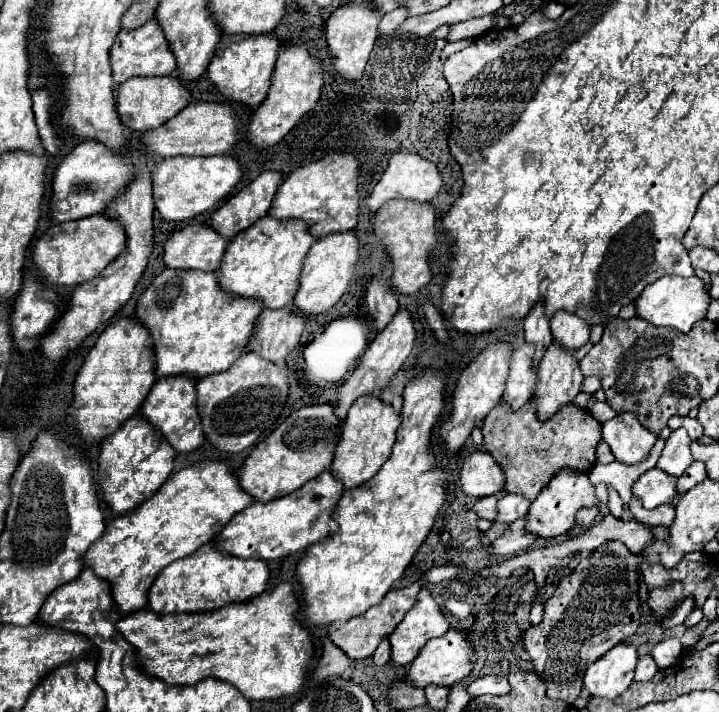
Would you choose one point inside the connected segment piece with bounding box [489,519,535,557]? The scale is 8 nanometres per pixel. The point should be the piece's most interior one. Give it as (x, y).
(515, 539)

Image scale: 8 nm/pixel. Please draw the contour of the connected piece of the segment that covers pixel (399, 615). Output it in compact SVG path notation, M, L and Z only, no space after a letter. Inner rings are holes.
M435 567L435 569L429 569L421 579L417 579L415 583L411 583L409 587L403 587L403 589L393 589L385 595L385 599L371 607L369 611L365 611L363 615L359 615L357 619L349 619L345 623L339 623L339 625L331 625L329 627L329 639L339 647L343 649L343 653L347 653L349 659L367 659L375 653L379 641L387 635L393 633L393 629L403 621L405 613L417 603L417 593L421 587L425 585L437 585L441 581L449 581L449 579L455 579L459 575L459 567Z

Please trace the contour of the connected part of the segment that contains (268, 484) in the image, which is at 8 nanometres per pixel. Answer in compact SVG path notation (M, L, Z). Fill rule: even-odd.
M309 405L291 413L273 433L269 433L243 465L235 471L239 485L245 493L253 495L255 501L267 503L279 497L285 497L307 481L317 477L321 471L331 467L333 447L337 443L339 421L333 413L333 405Z

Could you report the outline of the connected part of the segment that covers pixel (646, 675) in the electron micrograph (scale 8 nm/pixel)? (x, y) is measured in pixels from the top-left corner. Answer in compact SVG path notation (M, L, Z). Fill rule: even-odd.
M645 655L645 657L641 657L639 663L637 663L635 681L647 681L647 679L651 679L657 671L659 671L659 667L655 665L653 657L651 657L651 655Z

